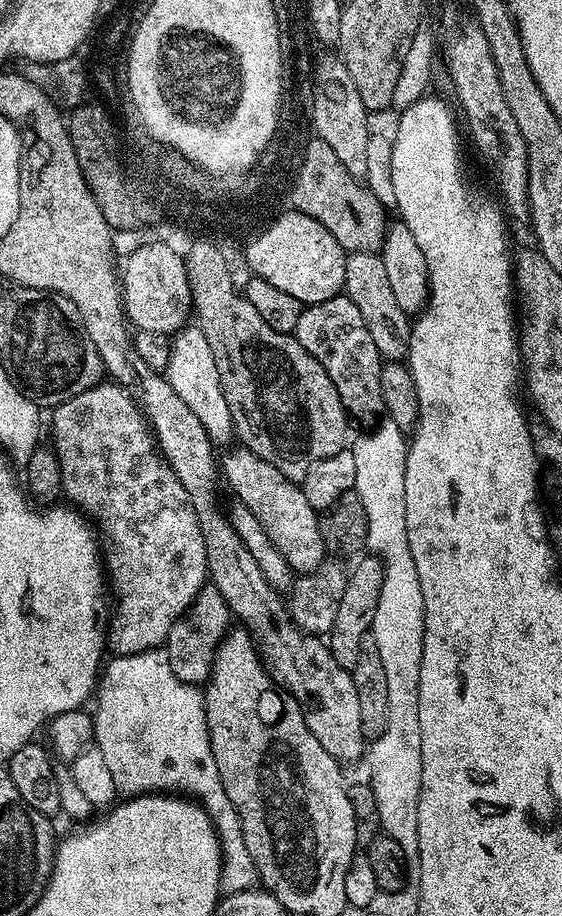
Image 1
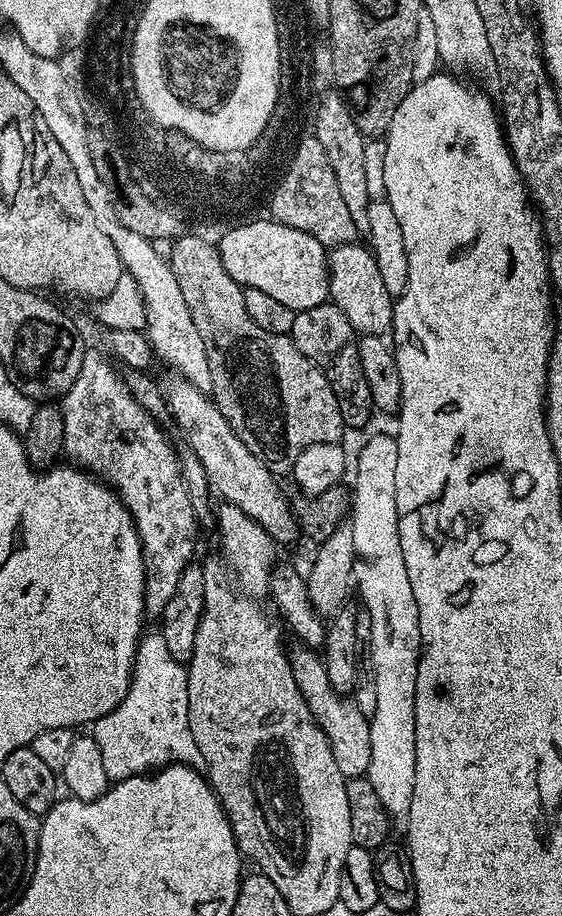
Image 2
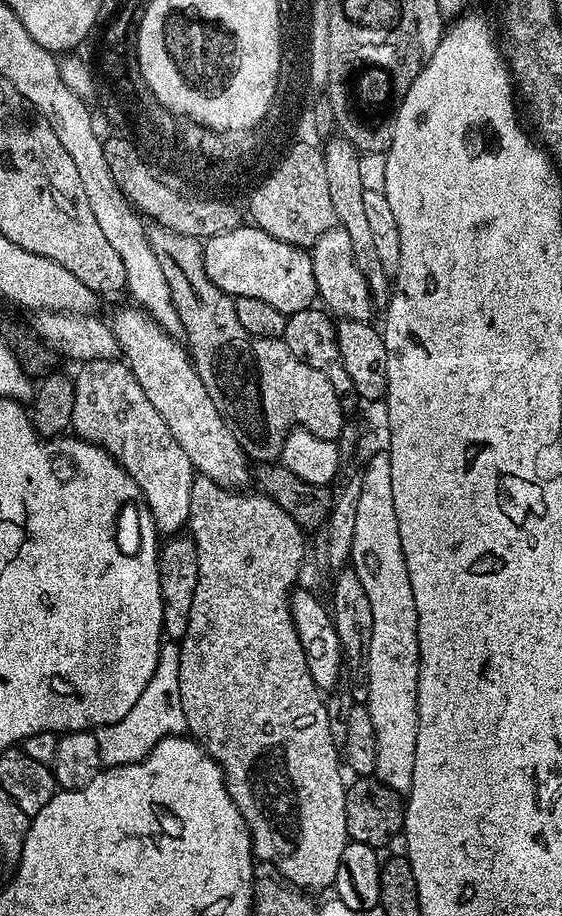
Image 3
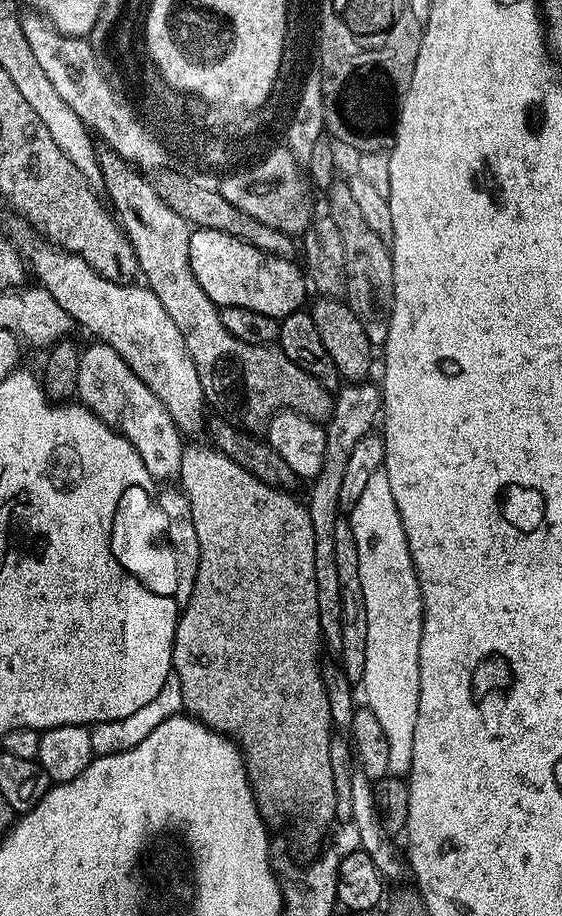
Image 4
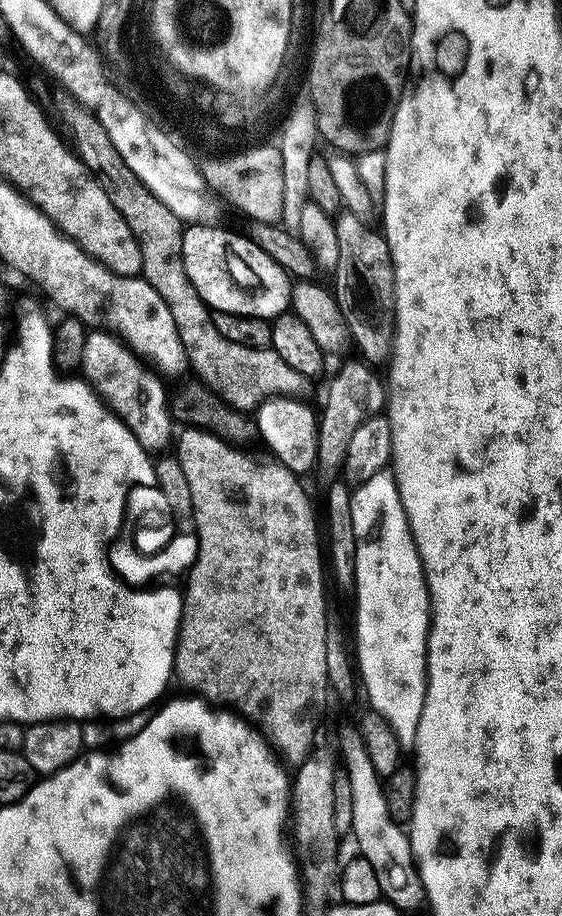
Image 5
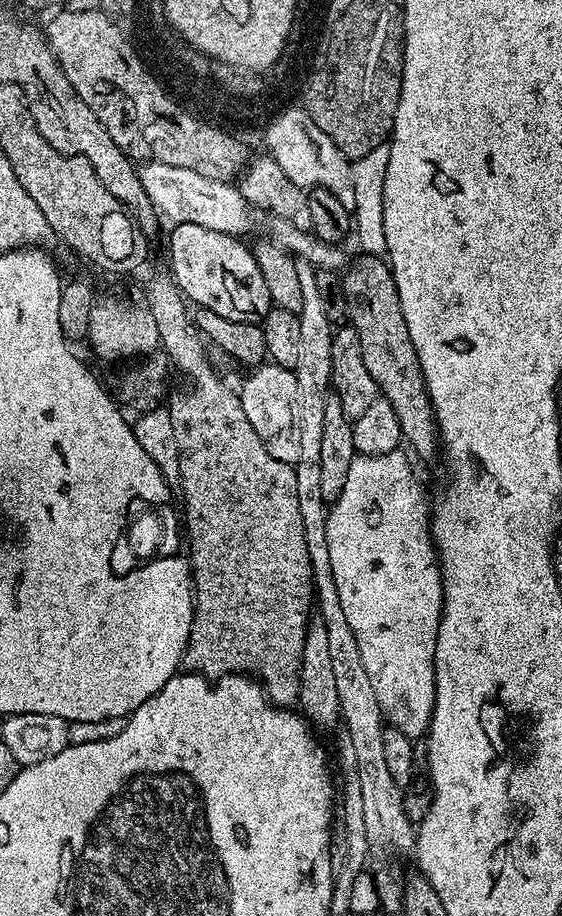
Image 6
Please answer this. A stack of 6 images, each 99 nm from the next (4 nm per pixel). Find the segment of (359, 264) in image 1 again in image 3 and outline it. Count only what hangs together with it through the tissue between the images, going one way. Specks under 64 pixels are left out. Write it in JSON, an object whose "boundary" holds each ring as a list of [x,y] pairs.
{"boundary":[[[333,226],[329,232],[319,236],[311,244],[310,255],[314,266],[316,294],[322,301],[323,307],[345,320],[371,321],[374,307],[372,292],[368,288],[362,270],[358,270],[358,262],[354,258],[354,246],[350,246],[350,234],[346,234],[346,230],[342,227]]]}

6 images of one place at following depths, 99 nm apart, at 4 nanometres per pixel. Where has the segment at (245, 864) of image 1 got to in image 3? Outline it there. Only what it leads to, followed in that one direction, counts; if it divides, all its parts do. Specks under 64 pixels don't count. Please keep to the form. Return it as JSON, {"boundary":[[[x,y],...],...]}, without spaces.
{"boundary":[[[176,642],[161,643],[158,654],[158,666],[146,686],[142,696],[130,714],[113,724],[101,724],[95,729],[98,742],[98,754],[101,765],[116,768],[120,764],[133,764],[145,760],[152,752],[152,747],[168,736],[183,736],[186,732],[186,718],[182,714],[182,698],[178,690],[178,662],[180,645]]]}

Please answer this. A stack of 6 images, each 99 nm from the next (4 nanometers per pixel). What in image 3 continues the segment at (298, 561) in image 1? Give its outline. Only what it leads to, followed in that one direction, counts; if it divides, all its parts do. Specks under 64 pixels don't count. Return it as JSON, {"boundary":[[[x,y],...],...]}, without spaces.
{"boundary":[[[131,307],[111,318],[110,325],[128,369],[138,378],[138,386],[142,386],[146,398],[150,398],[150,406],[162,414],[162,422],[166,422],[170,434],[174,434],[178,446],[186,450],[186,458],[190,458],[199,475],[224,488],[243,489],[247,485],[244,483],[250,480],[249,457],[236,439],[231,423],[225,420],[218,406],[214,406],[210,394],[206,394],[206,386],[188,350],[177,337],[160,328],[143,308]]]}

